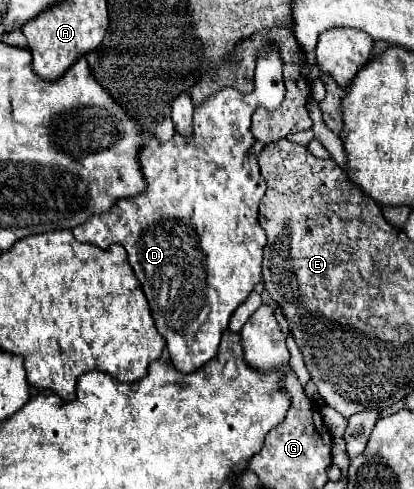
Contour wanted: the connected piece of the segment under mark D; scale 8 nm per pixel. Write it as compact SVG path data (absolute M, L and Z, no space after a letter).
M281 62L263 64L265 68L263 72L257 72L255 90L251 94L241 94L227 86L209 96L203 104L195 106L195 138L185 138L181 134L175 134L169 142L147 138L149 142L141 148L139 160L149 190L133 198L123 198L109 214L91 216L85 224L73 230L79 242L89 242L99 248L107 248L117 242L127 250L129 264L141 282L145 298L149 300L155 326L167 342L173 366L181 372L195 372L215 358L219 340L229 326L233 310L261 280L267 234L257 220L257 208L265 194L265 180L261 180L257 158L249 154L255 144L251 134L251 114L258 107L275 110L285 98Z

